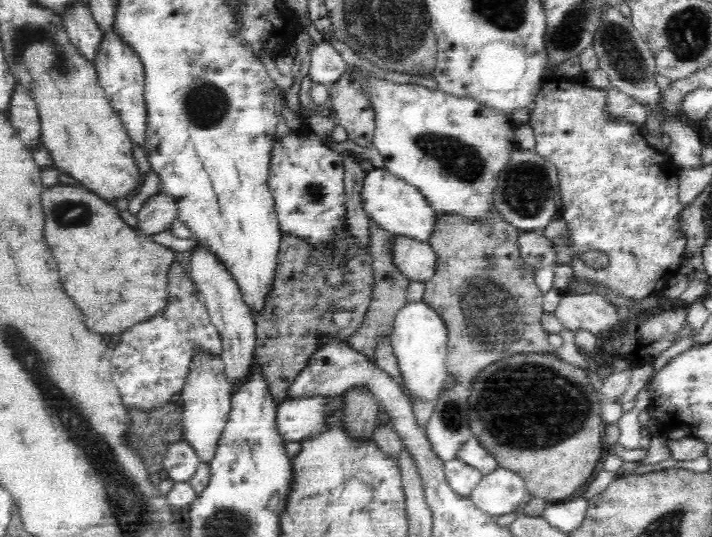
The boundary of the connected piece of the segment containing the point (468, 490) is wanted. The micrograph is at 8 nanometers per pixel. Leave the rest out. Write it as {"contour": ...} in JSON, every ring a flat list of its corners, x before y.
{"contour":[[454,457,443,463,446,480,453,492,462,499,469,499,474,487,481,481,481,472,470,468]]}

